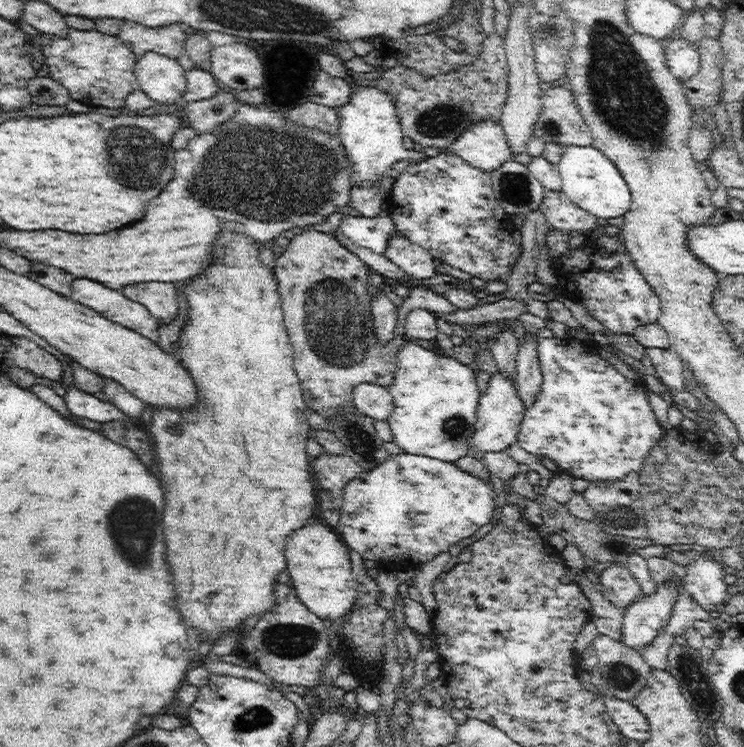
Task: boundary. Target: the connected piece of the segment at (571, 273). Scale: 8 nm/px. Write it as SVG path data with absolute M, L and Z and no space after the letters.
M549 226L544 232L544 244L542 244L541 257L546 257L550 263L550 269L556 278L565 278L574 284L574 290L569 293L572 300L582 302L598 322L611 330L616 335L632 335L636 328L646 324L656 324L661 315L661 300L652 288L652 285L644 278L640 269L636 266L633 256L625 248L624 251L606 252L598 243L598 237L586 234L586 240L595 239L596 242L585 241L583 246L572 246L568 231L560 230L555 226Z

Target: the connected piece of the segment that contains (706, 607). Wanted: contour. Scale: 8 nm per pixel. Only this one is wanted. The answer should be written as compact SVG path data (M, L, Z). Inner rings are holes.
M698 561L692 563L683 576L682 594L698 604L707 614L712 610L716 611L716 606L727 596L723 566L724 564L712 561Z

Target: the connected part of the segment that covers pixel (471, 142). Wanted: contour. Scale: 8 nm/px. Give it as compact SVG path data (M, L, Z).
M482 116L458 134L450 146L468 164L490 172L512 159L512 145L498 120Z

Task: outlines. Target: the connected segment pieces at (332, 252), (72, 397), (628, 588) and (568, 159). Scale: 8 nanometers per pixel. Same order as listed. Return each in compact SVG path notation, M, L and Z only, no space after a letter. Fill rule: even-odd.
M305 230L290 241L280 256L274 258L272 267L279 280L284 320L294 350L293 364L307 410L314 411L328 422L333 416L344 413L366 417L357 410L353 401L356 386L374 383L390 388L396 380L400 350L409 342L404 335L388 341L382 341L376 335L371 295L367 289L368 266L326 233Z
M75 386L68 388L63 398L70 408L70 412L74 416L80 416L80 418L88 418L94 422L106 422L124 417L112 402L103 403L98 398L79 390Z
M623 564L612 565L601 572L598 582L604 598L616 607L625 608L643 594L639 582Z
M566 145L557 165L561 176L561 189L570 200L584 210L605 219L622 216L628 212L630 192L626 181L622 180L622 175L616 170L616 166L594 146Z

